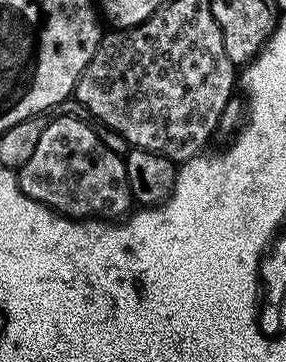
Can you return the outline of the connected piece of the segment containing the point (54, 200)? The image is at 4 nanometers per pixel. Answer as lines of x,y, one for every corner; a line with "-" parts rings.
56,116
46,124
46,132
34,147
30,160
18,171
20,190
28,198
51,206
57,214
77,220
120,220
133,209
130,184
126,180
126,164
123,157
115,154
82,119
77,116

